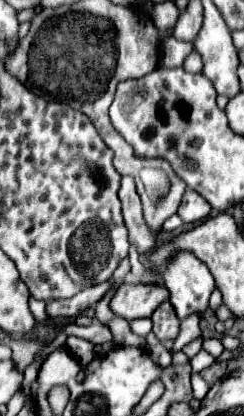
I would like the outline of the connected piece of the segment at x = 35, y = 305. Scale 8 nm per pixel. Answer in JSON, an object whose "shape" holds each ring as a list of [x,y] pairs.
{"shape":[[[30,297],[30,311],[34,313],[34,317],[40,321],[40,323],[46,323],[50,317],[46,315],[46,303],[40,301],[40,299],[34,299]]]}

